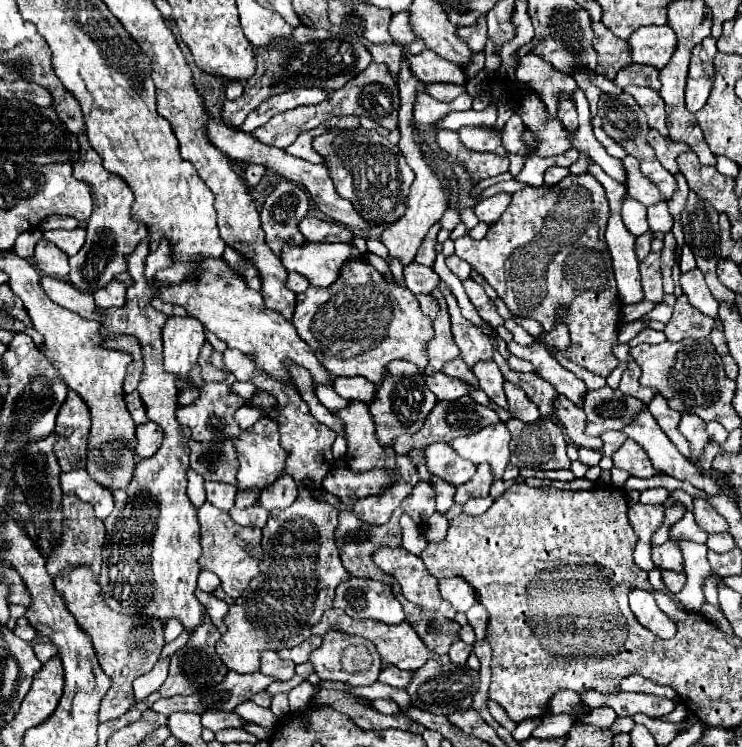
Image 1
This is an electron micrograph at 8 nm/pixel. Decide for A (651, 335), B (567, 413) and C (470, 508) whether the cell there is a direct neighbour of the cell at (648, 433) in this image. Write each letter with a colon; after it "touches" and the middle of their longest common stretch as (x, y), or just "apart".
A: apart
B: apart
C: apart

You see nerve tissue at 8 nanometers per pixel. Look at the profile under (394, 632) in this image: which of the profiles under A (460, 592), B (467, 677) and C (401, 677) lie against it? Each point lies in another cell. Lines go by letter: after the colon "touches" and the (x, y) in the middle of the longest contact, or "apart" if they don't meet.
A: apart
B: touches (428, 659)
C: touches (397, 667)

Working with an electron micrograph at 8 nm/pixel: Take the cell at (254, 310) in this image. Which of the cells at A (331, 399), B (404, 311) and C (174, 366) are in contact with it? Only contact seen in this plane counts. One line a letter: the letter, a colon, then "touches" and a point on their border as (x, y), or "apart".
A: touches (324, 383)
B: touches (310, 349)
C: touches (197, 319)

